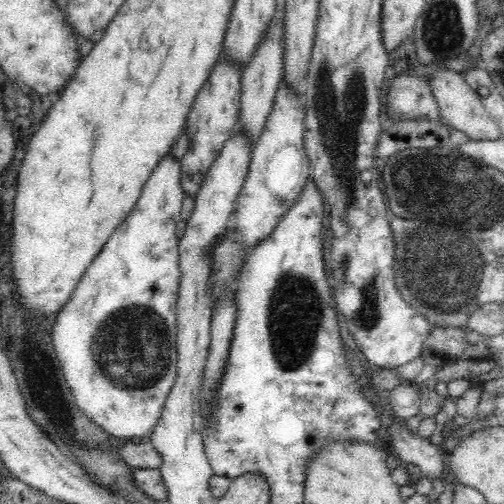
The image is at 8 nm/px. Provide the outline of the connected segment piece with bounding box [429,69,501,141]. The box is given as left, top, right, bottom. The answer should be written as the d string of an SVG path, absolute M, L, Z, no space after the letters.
M436 70L429 81L433 96L439 107L441 120L451 129L462 131L470 140L496 140L501 130L494 119L486 113L477 93L469 88L463 75L450 70Z

